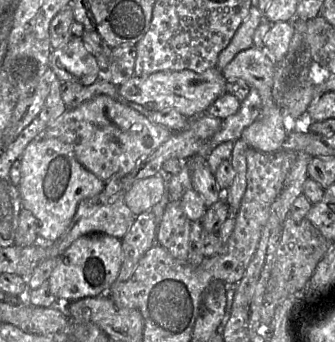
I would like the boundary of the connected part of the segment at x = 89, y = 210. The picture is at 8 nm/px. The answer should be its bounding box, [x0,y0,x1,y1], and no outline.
[46,176,136,259]

